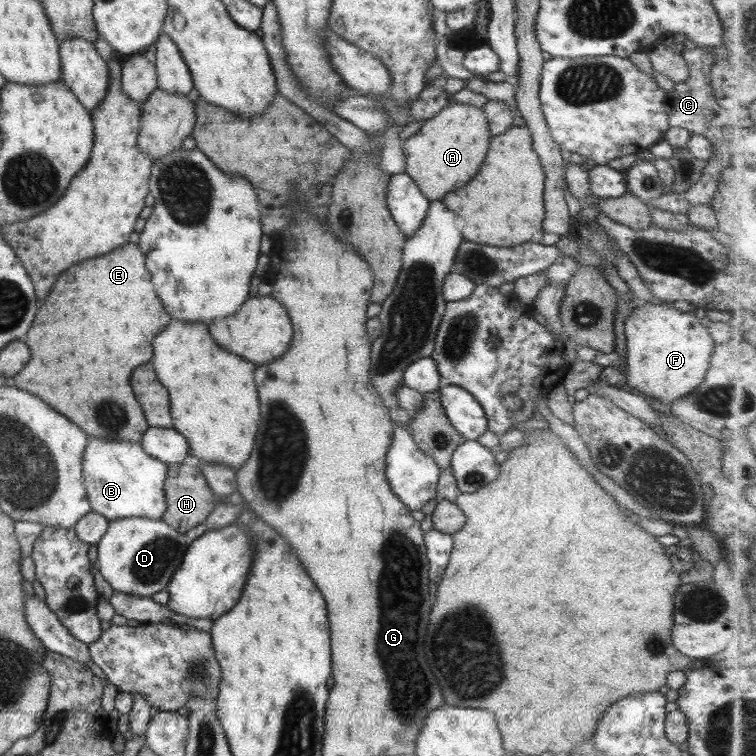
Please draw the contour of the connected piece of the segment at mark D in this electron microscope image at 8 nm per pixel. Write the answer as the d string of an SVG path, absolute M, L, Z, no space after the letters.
M120 518L108 522L103 536L96 542L96 565L99 574L109 584L111 590L123 592L129 596L151 596L166 588L173 572L181 564L184 553L188 548L189 540L186 535L179 534L162 520L147 518Z

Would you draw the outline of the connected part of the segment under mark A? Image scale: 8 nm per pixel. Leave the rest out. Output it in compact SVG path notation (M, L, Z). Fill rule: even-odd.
M451 102L424 121L415 134L402 141L404 173L415 181L428 201L440 201L447 192L461 188L475 176L487 154L490 140L491 132L482 108Z

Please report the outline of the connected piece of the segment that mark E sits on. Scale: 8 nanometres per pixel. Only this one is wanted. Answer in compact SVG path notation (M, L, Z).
M128 241L121 248L93 260L83 260L59 274L49 296L39 300L35 320L27 330L25 344L31 350L31 360L11 378L11 386L39 396L39 400L55 408L61 416L67 416L67 420L79 426L89 438L140 442L143 432L150 427L133 398L129 376L137 364L151 358L151 340L155 332L161 332L171 319L153 292L151 276L143 262L137 245Z

